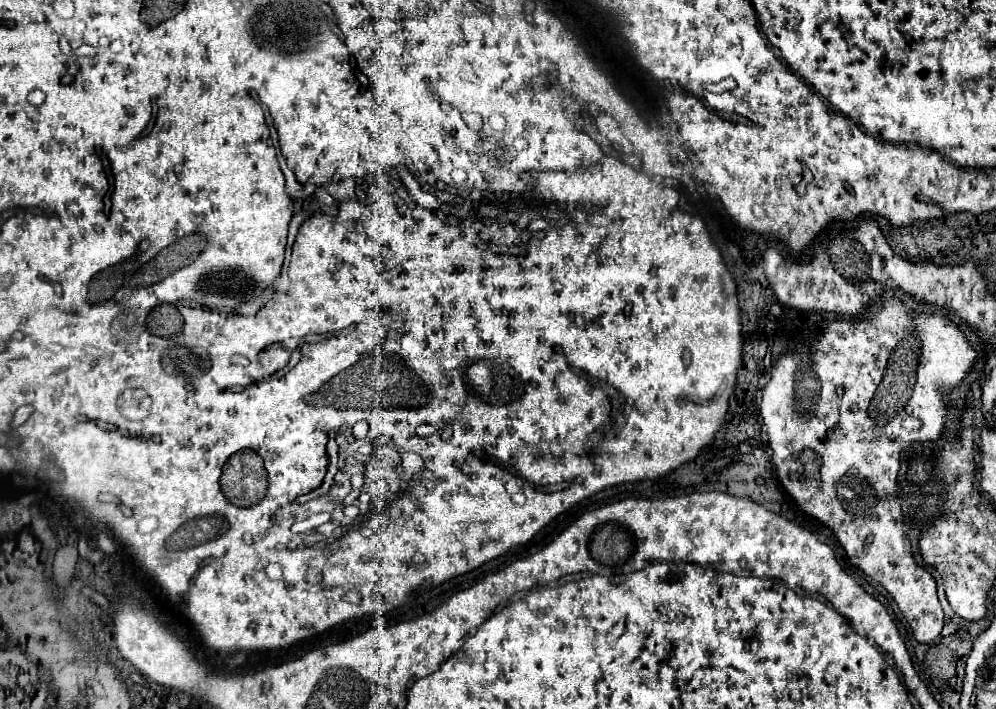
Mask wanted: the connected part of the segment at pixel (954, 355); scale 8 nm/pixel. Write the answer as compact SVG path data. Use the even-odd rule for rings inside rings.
M890 299L890 301L882 303L882 309L878 313L874 313L868 321L862 321L862 319L858 319L858 321L830 321L830 323L824 325L816 343L812 343L812 345L798 343L796 353L782 355L776 361L770 383L764 387L762 405L760 405L760 415L764 419L766 431L768 431L768 445L772 449L772 463L776 467L776 475L778 475L784 491L796 501L796 505L804 513L816 517L820 523L824 523L826 527L830 527L836 533L836 537L838 537L840 545L846 549L846 555L850 557L852 565L856 565L868 577L876 579L882 587L886 587L886 591L894 597L894 601L898 603L898 609L902 611L902 615L910 623L916 641L920 641L920 643L932 643L940 635L940 631L944 627L944 613L942 613L942 607L940 607L940 601L938 601L938 595L936 595L934 577L924 567L916 565L916 561L912 559L912 553L910 553L910 543L906 539L906 529L908 527L904 525L904 515L902 515L902 509L900 509L900 503L898 503L900 453L902 453L902 449L910 447L912 443L928 443L928 441L938 441L940 439L944 423L946 423L944 417L946 417L946 411L948 411L940 389L954 389L966 377L966 373L974 367L976 359L978 359L976 351L970 347L966 335L960 331L958 325L954 325L946 317L928 317L928 315L916 317L914 313L906 311L904 305L898 299ZM804 451L812 453L814 469L818 473L804 473L804 465L798 461Z

